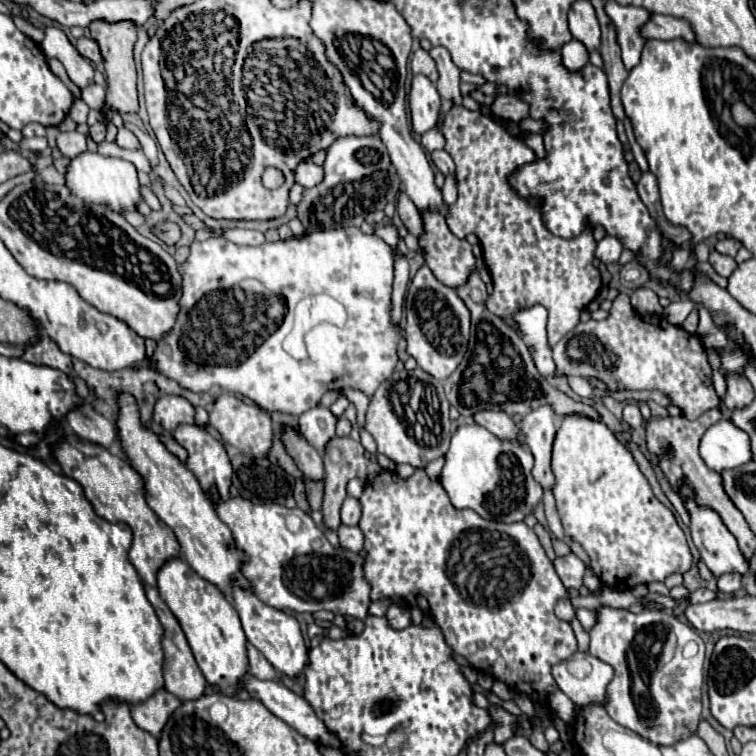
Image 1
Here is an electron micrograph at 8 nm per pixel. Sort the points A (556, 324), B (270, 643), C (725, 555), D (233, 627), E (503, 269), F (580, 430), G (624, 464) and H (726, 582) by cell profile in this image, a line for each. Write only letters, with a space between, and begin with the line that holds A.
A E
B
C
D
F G
H

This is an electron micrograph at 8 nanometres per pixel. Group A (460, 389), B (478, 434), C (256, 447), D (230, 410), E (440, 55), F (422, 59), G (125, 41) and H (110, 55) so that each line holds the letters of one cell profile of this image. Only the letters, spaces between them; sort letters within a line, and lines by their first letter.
A
B
C D
E
F
G H

